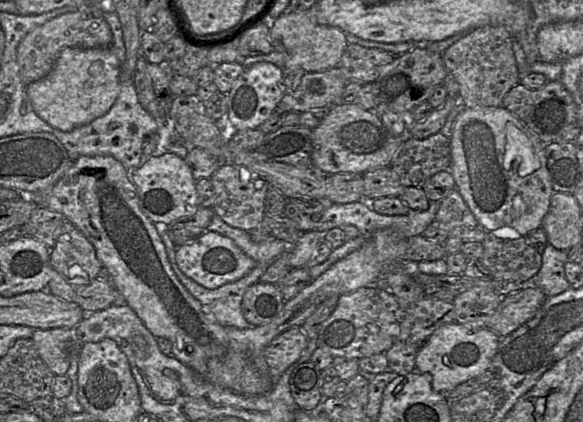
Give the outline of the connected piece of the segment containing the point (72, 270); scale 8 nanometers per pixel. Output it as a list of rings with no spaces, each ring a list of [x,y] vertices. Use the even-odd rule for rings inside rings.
[[[64,220],[61,234],[50,249],[50,265],[72,286],[87,285],[98,278],[102,264],[96,257],[94,246],[71,222]]]

